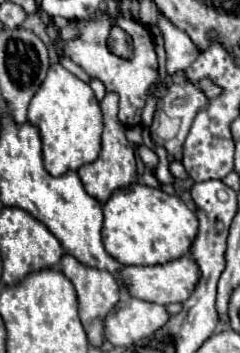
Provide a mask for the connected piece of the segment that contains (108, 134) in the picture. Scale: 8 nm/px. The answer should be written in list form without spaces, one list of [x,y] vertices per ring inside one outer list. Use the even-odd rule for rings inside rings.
[[[106,92],[104,100],[100,102],[102,114],[104,114],[104,130],[102,130],[102,150],[98,158],[90,164],[84,164],[78,168],[80,180],[90,196],[94,196],[98,202],[106,202],[110,194],[118,188],[126,188],[138,180],[136,172],[136,156],[134,156],[134,146],[126,138],[126,128],[118,120],[118,94],[116,92]]]

